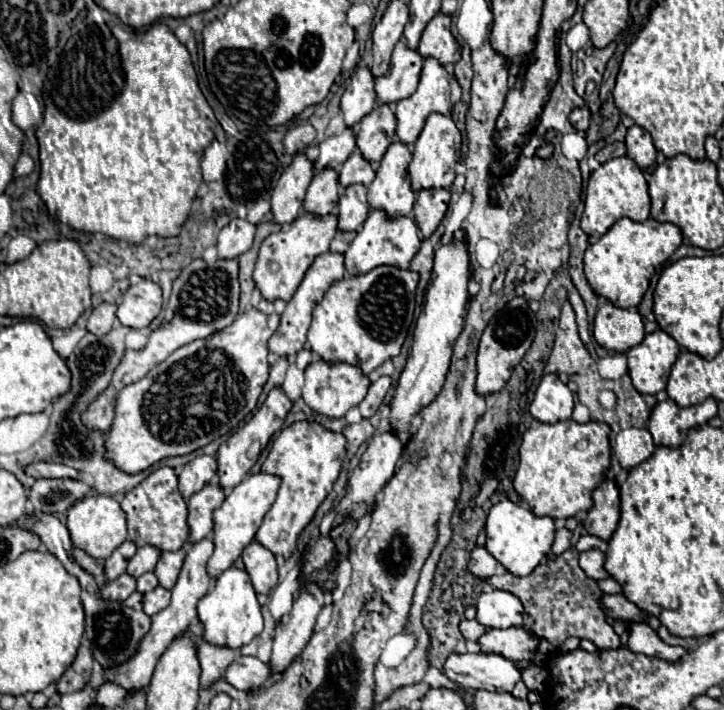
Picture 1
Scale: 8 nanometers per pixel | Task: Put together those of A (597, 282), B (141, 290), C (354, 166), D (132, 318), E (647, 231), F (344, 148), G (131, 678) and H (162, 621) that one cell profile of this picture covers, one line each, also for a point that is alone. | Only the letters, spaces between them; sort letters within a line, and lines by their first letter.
A E
B D
C
F
G H

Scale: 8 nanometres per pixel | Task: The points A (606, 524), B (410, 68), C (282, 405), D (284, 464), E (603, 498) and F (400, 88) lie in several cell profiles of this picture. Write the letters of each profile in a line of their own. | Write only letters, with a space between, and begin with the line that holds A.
A E
B F
C
D

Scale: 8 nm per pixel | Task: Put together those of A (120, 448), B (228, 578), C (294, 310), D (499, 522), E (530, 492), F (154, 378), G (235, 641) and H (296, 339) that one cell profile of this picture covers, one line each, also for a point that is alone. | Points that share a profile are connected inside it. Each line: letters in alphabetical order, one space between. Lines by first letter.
A F
B G
C H
D
E

